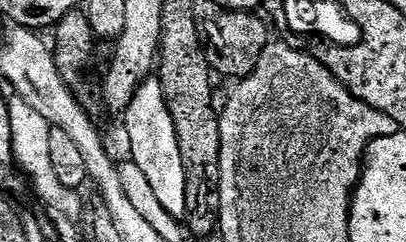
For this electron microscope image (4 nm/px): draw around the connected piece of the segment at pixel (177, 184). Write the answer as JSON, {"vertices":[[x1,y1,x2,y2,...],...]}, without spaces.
{"vertices":[[151,76,142,81,132,96,132,104,124,112,126,118,126,138,130,141,129,157,148,176,152,192,168,213,179,220,186,217,186,173,184,160,180,160,180,144,176,140,176,128,172,124,172,112,164,100,164,88,157,77]]}

